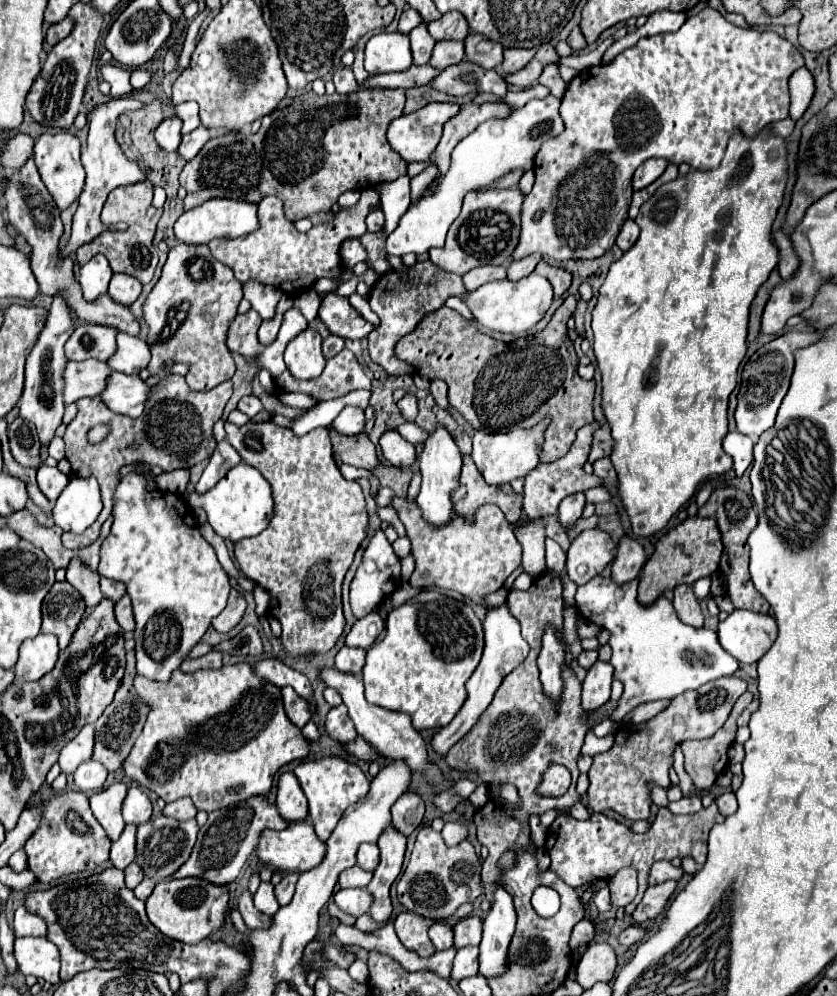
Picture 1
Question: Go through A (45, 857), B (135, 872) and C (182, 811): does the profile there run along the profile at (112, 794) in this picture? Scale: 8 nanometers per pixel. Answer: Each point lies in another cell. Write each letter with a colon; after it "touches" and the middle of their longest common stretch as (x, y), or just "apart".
A: touches (97, 820)
B: apart
C: apart

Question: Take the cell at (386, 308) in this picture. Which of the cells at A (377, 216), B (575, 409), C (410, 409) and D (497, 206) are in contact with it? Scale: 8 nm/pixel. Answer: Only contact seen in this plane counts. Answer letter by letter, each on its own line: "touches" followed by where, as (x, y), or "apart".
A: apart
B: touches (408, 334)
C: apart
D: touches (444, 268)

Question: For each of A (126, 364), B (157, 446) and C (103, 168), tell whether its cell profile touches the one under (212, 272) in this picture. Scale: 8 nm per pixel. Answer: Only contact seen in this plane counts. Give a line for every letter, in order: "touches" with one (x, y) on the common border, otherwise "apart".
A: touches (149, 352)
B: touches (202, 390)
C: apart

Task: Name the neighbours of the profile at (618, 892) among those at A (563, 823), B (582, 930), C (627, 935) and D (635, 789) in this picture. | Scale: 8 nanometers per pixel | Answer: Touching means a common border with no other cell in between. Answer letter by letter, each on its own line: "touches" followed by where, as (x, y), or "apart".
A: touches (621, 869)
B: apart
C: apart
D: apart

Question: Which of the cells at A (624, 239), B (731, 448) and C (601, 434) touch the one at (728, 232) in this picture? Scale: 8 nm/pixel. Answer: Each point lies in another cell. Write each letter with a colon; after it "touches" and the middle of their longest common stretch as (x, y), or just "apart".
A: touches (637, 237)
B: touches (726, 452)
C: touches (611, 438)

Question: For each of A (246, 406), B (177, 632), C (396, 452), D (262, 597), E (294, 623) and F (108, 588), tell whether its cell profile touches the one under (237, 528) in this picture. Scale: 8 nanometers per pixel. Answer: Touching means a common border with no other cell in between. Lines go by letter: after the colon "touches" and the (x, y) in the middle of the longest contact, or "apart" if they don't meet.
A: apart
B: touches (188, 504)
C: apart
D: apart
E: touches (271, 498)
F: apart

